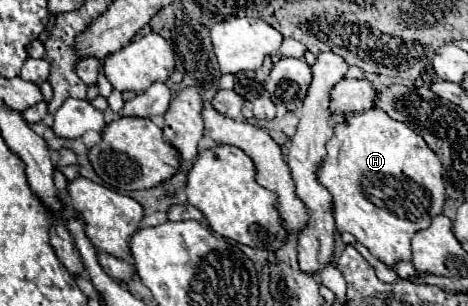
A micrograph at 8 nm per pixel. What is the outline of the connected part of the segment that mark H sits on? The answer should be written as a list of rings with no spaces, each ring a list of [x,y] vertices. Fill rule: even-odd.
[[[377,107],[349,115],[345,121],[337,123],[333,137],[327,143],[327,157],[317,169],[319,183],[333,197],[333,219],[339,233],[351,233],[361,245],[365,245],[371,255],[375,255],[385,265],[395,265],[399,261],[411,261],[411,237],[419,229],[427,229],[431,219],[441,213],[447,197],[443,195],[443,167],[437,155],[427,147],[427,143],[411,131],[405,123],[391,119],[385,111]]]

